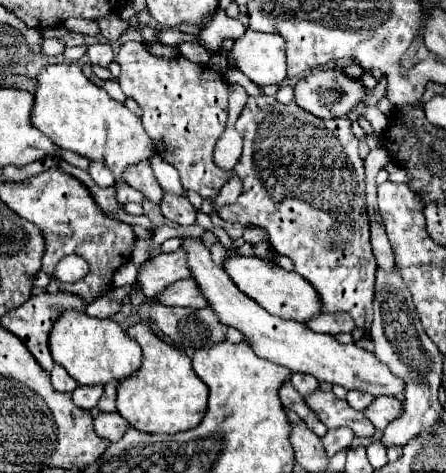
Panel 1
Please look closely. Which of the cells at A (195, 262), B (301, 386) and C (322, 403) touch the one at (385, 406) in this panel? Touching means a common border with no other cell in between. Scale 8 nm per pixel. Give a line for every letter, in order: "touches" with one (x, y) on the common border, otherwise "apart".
A: touches (386, 395)
B: apart
C: touches (369, 420)

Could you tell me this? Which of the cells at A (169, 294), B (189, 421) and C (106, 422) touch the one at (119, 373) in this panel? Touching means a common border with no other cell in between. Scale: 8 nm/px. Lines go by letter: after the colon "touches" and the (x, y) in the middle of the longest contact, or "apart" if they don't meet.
A: apart
B: touches (141, 354)
C: apart

